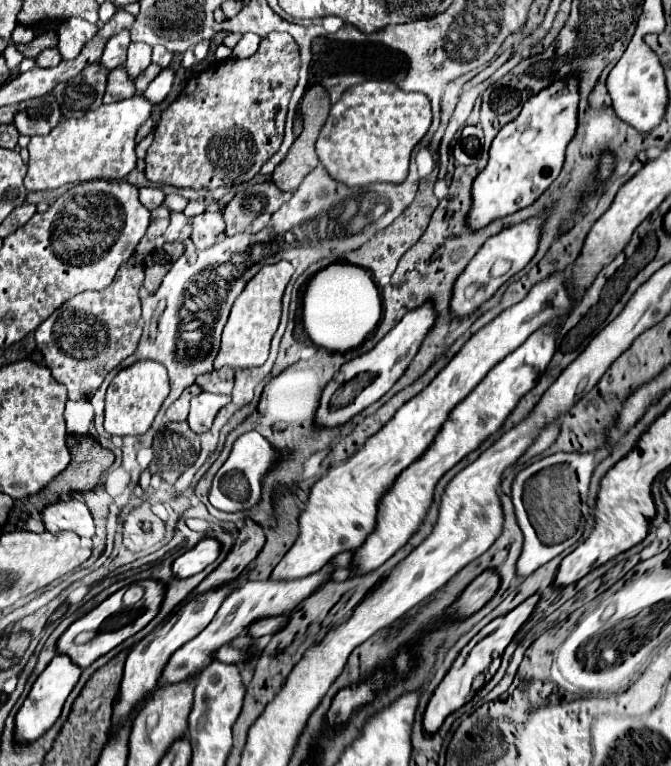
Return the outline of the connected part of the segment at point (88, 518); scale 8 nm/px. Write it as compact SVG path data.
M77 498L47 504L41 516L45 530L51 534L61 534L67 530L75 532L79 538L93 538L95 534L93 516L85 502L79 502Z

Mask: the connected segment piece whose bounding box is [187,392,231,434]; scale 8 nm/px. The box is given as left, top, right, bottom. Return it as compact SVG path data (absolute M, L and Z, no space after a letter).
M201 392L197 398L191 400L191 408L189 408L189 428L195 434L203 434L211 428L215 414L231 400L231 396L217 396L217 394L209 394L209 392Z

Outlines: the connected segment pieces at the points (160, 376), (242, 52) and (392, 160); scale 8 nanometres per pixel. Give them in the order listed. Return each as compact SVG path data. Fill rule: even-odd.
M141 360L121 370L107 388L105 430L111 436L139 436L149 430L161 404L169 394L169 376L165 366L153 360Z
M245 34L241 40L239 40L239 44L233 48L233 58L247 58L247 56L251 56L257 48L259 48L259 42L261 42L261 38L259 36L255 36L255 34Z
M393 82L357 84L331 106L329 118L317 140L317 156L331 178L345 186L373 182L403 182L415 144L431 126L431 104L425 94L403 92Z

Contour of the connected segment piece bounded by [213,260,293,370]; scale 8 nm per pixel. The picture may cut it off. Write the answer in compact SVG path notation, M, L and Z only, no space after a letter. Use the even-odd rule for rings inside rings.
M285 260L273 264L273 266L265 266L259 270L259 274L255 274L249 284L245 286L245 290L237 296L229 320L223 328L223 338L221 338L221 348L219 354L213 362L215 370L229 366L229 368L253 368L253 366L261 366L267 356L269 356L269 344L271 338L279 326L279 318L281 318L281 298L285 292L287 282L293 276L293 266Z

